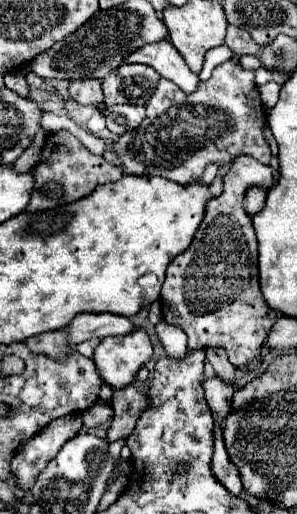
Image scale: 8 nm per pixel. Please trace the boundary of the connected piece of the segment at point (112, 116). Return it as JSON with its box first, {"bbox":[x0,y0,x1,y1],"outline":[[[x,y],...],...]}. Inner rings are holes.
{"bbox":[102,105,146,135],"outline":[[[114,105],[106,107],[102,113],[106,117],[106,127],[116,135],[138,127],[146,117],[146,109],[142,105]]]}

